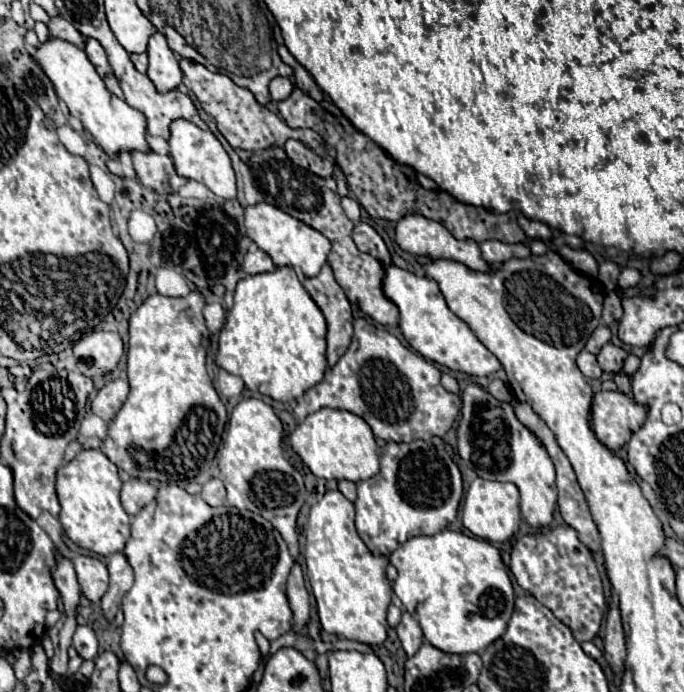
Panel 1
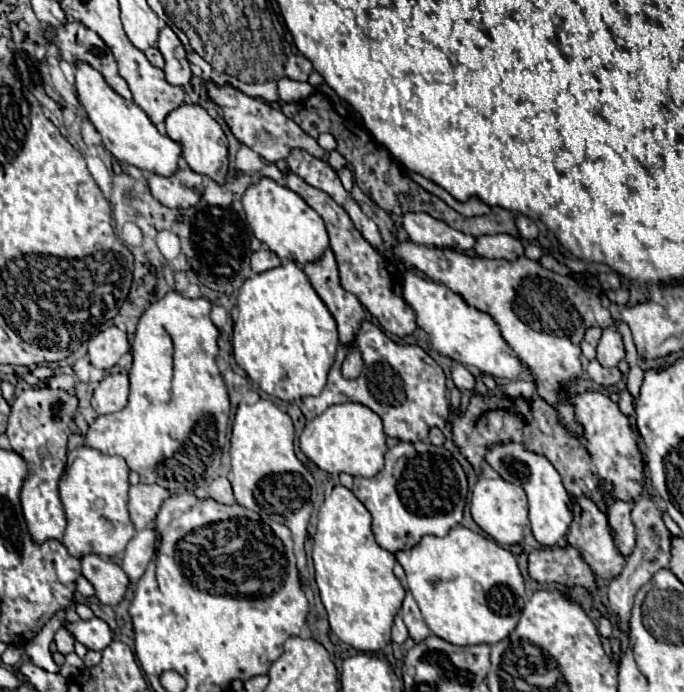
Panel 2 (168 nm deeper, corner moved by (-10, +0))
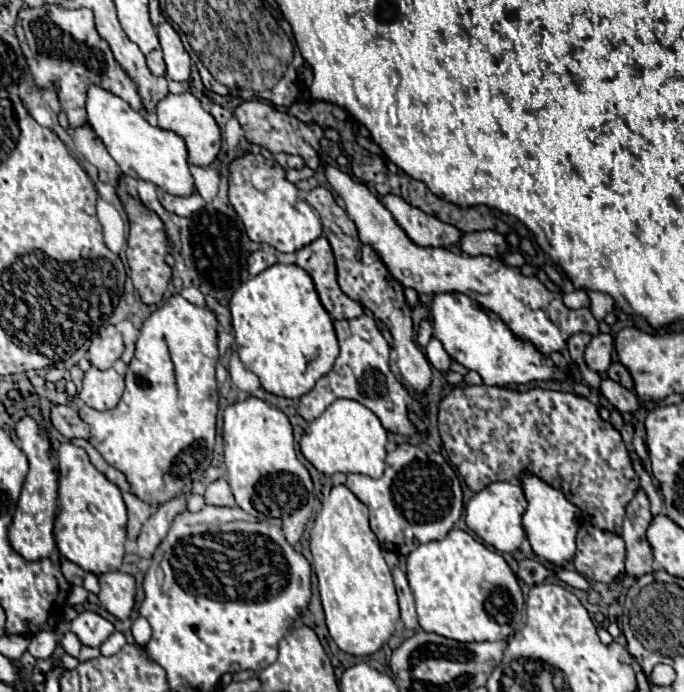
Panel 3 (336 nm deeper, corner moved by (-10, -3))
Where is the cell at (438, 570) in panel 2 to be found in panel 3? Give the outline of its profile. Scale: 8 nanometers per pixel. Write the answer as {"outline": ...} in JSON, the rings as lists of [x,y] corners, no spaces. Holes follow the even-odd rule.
{"outline":[[[454,528],[446,534],[444,540],[420,544],[414,548],[414,552],[406,558],[406,574],[408,582],[416,600],[416,612],[418,612],[418,624],[426,632],[434,632],[458,642],[494,642],[494,640],[506,640],[522,622],[522,590],[518,586],[518,580],[506,560],[484,546],[482,542],[474,540],[468,532]]]}

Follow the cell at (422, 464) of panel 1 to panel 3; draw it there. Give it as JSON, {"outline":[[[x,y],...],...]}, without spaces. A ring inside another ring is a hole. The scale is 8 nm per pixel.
{"outline":[[[408,442],[398,444],[386,456],[386,470],[380,478],[348,474],[346,486],[368,506],[370,528],[380,548],[406,556],[424,542],[442,540],[462,514],[460,480],[452,466],[436,452],[426,454]]]}

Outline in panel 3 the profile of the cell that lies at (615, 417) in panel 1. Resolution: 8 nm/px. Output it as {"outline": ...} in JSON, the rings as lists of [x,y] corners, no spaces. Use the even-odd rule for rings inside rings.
{"outline":[[[454,386],[438,404],[438,430],[448,452],[450,462],[462,474],[466,486],[472,492],[480,492],[492,482],[506,480],[516,482],[522,476],[534,474],[552,488],[560,490],[566,500],[580,508],[584,516],[590,518],[590,524],[620,534],[626,506],[634,492],[640,486],[640,480],[632,468],[628,448],[622,442],[620,432],[606,420],[598,416],[598,410],[592,402],[570,392],[554,392],[544,388],[530,390],[512,390],[500,386]]]}

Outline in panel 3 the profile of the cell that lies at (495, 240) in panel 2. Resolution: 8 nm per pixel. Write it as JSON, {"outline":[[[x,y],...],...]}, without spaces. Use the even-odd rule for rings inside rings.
{"outline":[[[494,230],[466,232],[466,234],[462,234],[458,246],[462,248],[462,252],[466,252],[470,256],[486,254],[486,256],[496,258],[496,256],[508,252],[508,244],[506,244],[504,236],[498,234],[498,232],[494,232]]]}

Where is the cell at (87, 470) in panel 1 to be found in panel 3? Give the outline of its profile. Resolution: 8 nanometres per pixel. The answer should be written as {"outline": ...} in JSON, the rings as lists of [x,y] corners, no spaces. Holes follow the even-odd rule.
{"outline":[[[64,442],[60,444],[56,454],[60,516],[56,520],[54,534],[60,554],[70,562],[78,564],[84,572],[104,574],[120,570],[126,544],[126,506],[118,486],[92,466],[84,448]]]}

